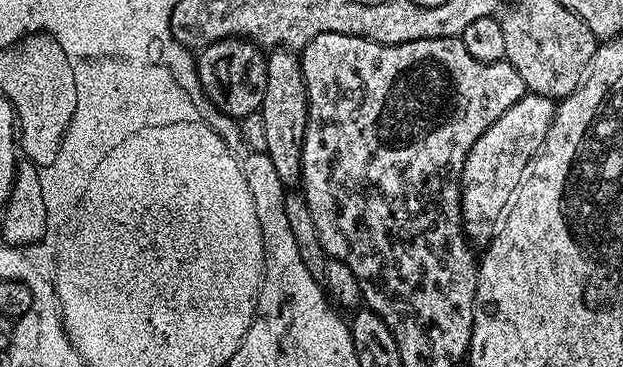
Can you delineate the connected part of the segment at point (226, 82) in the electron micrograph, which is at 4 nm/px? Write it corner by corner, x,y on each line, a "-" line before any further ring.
224,38
208,43
204,49
196,55
198,83
204,97
213,102
226,119
240,120
260,110
267,92
267,64
262,47
248,38

